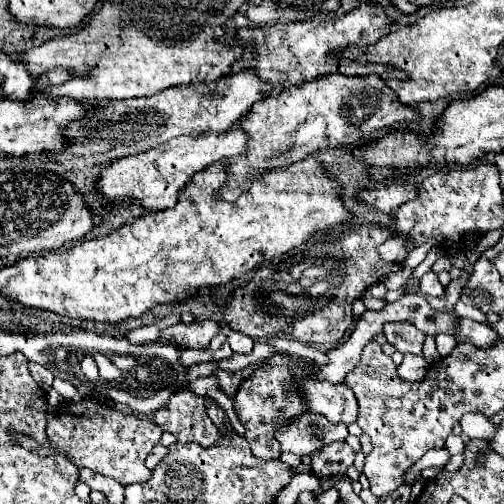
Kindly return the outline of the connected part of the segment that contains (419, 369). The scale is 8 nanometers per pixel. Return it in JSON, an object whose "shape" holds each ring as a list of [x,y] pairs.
{"shape":[[[405,355],[403,363],[397,367],[399,375],[407,381],[419,381],[427,373],[427,363],[423,357],[417,355]]]}

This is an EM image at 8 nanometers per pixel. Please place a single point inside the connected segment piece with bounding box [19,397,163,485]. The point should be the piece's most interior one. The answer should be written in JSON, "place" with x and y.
{"place":[95,436]}

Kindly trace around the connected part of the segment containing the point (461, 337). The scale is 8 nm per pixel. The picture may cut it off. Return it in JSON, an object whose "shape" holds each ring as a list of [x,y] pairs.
{"shape":[[[459,319],[459,333],[455,339],[459,343],[471,343],[483,349],[495,345],[495,341],[501,341],[501,337],[487,323],[477,323],[473,319]]]}

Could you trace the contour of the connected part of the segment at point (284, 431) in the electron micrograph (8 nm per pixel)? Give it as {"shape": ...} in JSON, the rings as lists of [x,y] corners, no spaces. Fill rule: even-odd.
{"shape":[[[305,413],[289,427],[279,427],[275,433],[277,441],[281,443],[281,451],[291,451],[295,455],[311,455],[329,443],[345,441],[347,435],[345,423],[333,425],[317,413]]]}

